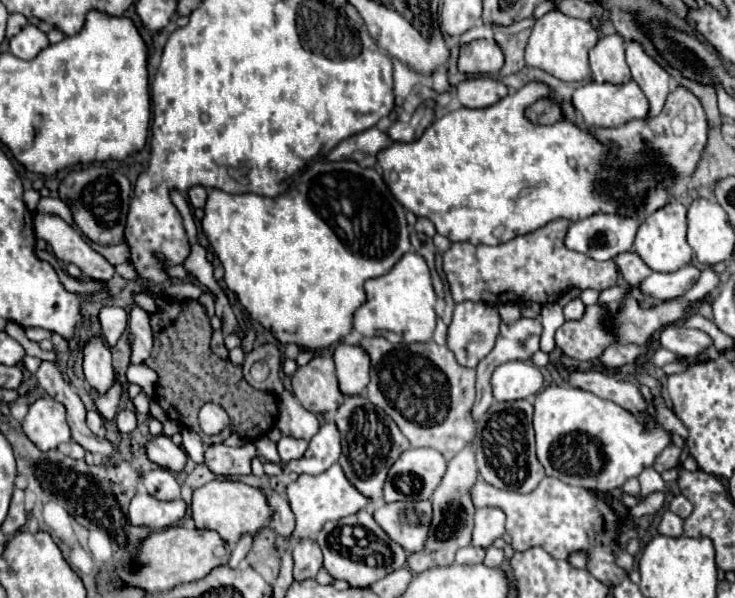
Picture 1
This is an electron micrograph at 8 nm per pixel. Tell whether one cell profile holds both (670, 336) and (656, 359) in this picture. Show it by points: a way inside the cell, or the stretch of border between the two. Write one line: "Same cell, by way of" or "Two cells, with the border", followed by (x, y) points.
Two cells, with the border (657, 346), (663, 349), (668, 349), (673, 353), (676, 353), (678, 356), (680, 356), (681, 359)

